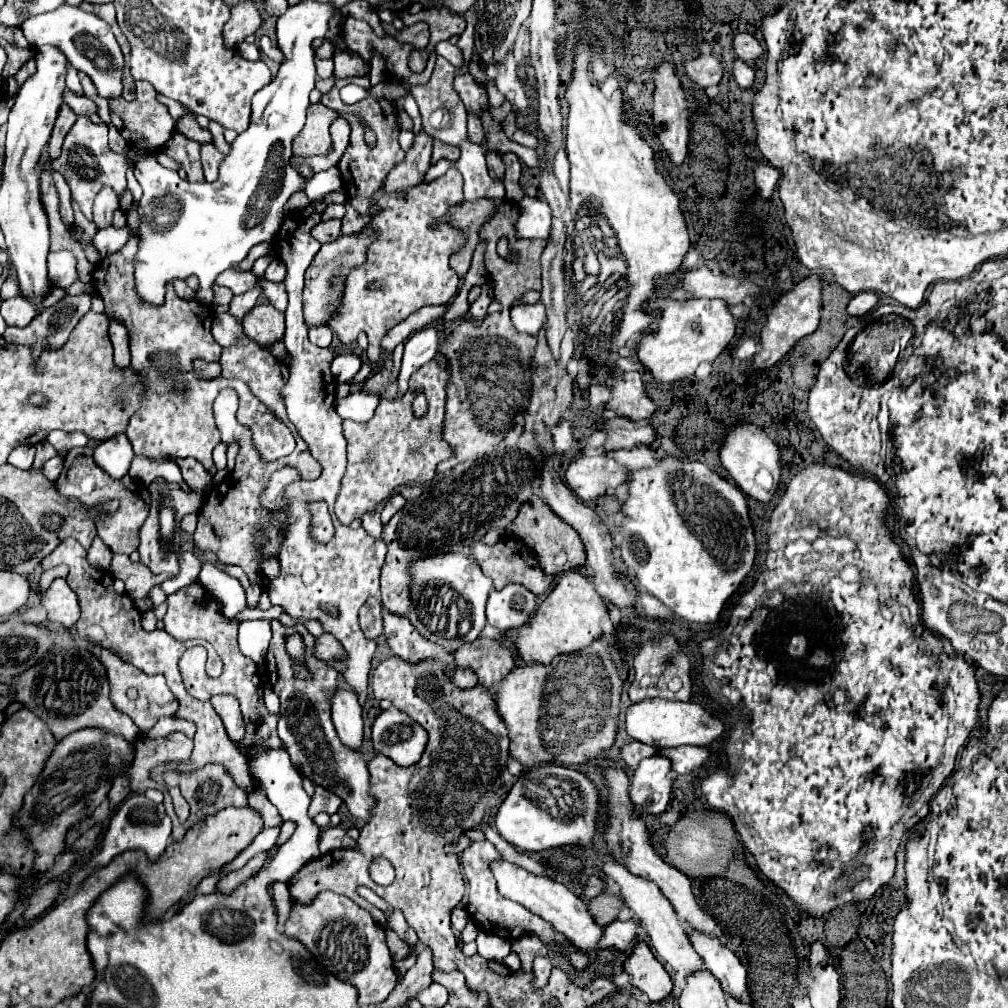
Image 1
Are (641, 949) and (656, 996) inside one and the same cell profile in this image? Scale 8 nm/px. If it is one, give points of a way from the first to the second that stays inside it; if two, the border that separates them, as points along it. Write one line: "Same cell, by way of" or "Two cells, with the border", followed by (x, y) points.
Same cell, by way of (651, 973)

